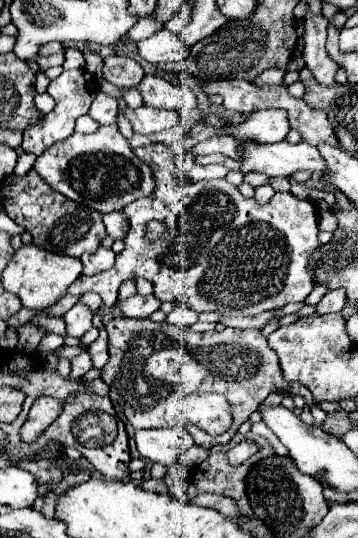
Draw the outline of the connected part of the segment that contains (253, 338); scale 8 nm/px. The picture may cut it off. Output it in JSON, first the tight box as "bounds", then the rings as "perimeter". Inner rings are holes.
{"bounds":[102,316,314,448],"perimeter":[[[116,316],[106,324],[108,332],[108,350],[110,350],[110,360],[102,368],[102,380],[110,386],[110,400],[118,404],[128,418],[128,422],[134,428],[160,428],[162,426],[162,400],[176,396],[176,394],[188,394],[188,392],[216,392],[228,398],[230,412],[232,412],[232,428],[220,436],[220,438],[208,438],[204,440],[204,448],[212,448],[214,444],[226,444],[238,430],[242,422],[250,418],[252,412],[258,410],[258,406],[266,400],[268,394],[278,392],[282,396],[302,396],[306,398],[306,404],[314,402],[314,396],[304,388],[302,384],[290,384],[284,380],[280,362],[276,352],[268,346],[268,340],[262,336],[258,328],[246,328],[246,330],[236,330],[236,328],[224,328],[222,332],[204,332],[198,334],[188,328],[180,328],[168,322],[152,322],[148,318],[144,320],[134,320],[126,316]]]}

